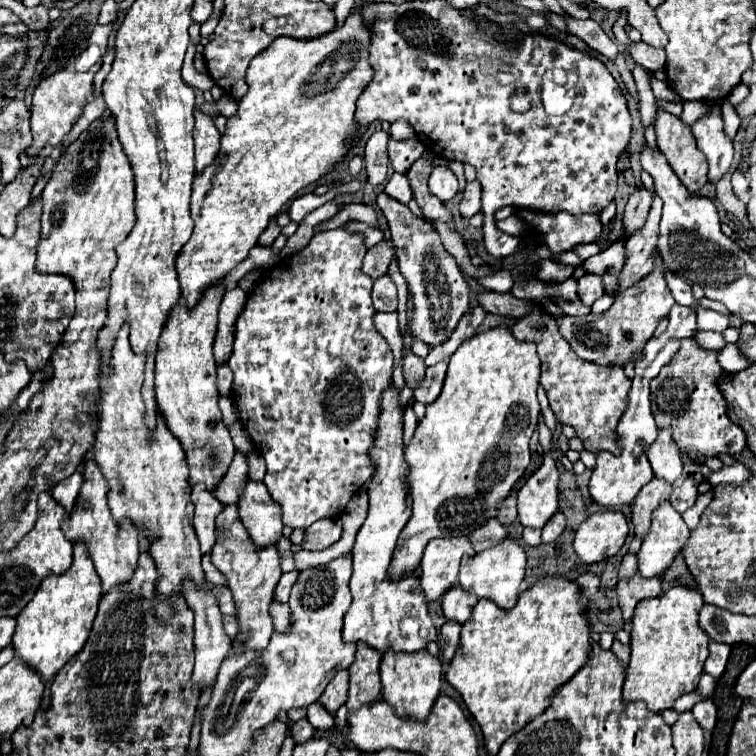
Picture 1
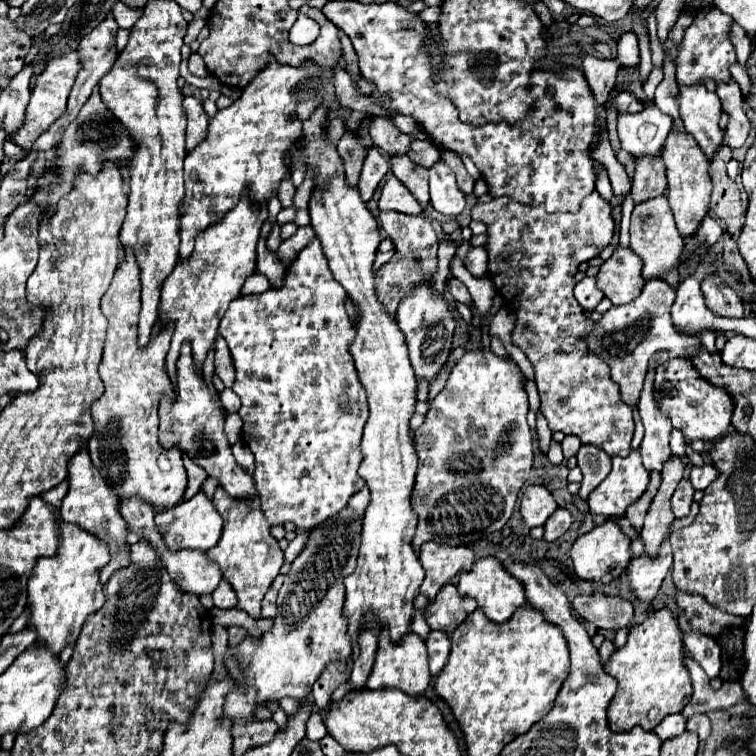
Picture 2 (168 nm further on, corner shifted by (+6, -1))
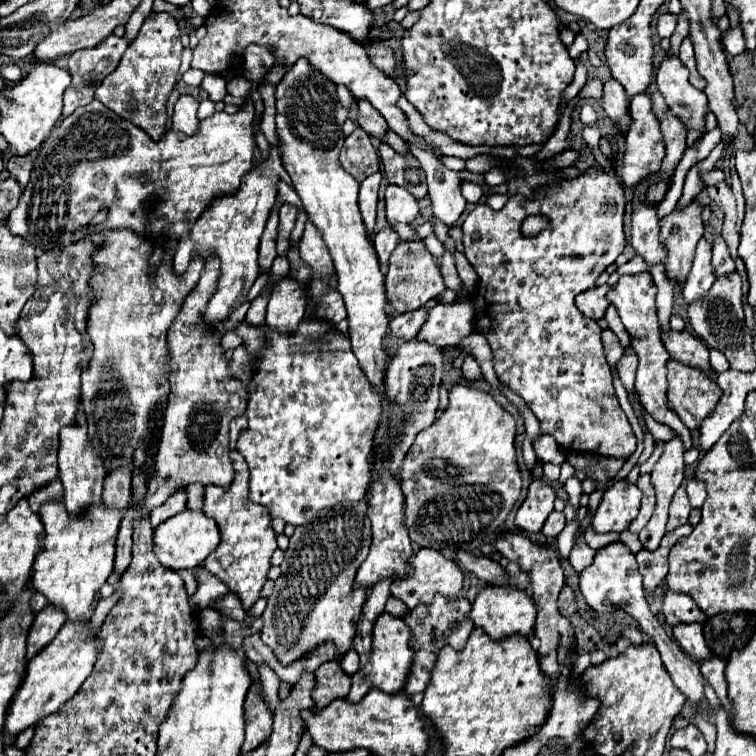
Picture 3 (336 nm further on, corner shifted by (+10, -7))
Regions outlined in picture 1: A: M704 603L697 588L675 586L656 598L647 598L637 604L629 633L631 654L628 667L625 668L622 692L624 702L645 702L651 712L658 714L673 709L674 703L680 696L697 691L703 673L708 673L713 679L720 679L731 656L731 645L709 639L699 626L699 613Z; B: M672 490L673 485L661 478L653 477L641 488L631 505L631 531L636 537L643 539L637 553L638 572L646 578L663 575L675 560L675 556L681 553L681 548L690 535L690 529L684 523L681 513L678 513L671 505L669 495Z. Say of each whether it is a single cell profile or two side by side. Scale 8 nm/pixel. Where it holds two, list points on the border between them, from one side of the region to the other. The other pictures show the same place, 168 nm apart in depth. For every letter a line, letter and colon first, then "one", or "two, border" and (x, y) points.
A: two, border (709, 639), (708, 655), (703, 663), (703, 672)
B: two, border (668, 497), (665, 497), (651, 512), (649, 529), (644, 538)

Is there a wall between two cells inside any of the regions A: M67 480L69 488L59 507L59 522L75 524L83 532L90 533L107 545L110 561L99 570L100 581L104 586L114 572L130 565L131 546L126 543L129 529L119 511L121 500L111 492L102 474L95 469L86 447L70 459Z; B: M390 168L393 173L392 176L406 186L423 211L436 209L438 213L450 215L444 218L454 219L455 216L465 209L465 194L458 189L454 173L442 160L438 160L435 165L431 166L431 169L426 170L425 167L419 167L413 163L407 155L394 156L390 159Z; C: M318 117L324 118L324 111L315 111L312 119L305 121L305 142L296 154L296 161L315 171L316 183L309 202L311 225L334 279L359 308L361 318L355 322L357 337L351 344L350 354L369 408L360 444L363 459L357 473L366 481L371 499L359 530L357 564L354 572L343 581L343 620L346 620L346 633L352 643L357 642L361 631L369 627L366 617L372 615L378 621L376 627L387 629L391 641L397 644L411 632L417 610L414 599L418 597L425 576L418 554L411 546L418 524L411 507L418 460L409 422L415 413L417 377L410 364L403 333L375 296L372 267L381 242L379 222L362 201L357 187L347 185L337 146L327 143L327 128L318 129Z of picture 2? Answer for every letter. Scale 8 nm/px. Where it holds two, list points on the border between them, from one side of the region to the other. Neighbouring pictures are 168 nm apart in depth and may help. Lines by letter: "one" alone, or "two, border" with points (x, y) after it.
A: one
B: two, border (429, 170), (428, 195), (430, 208)
C: one

